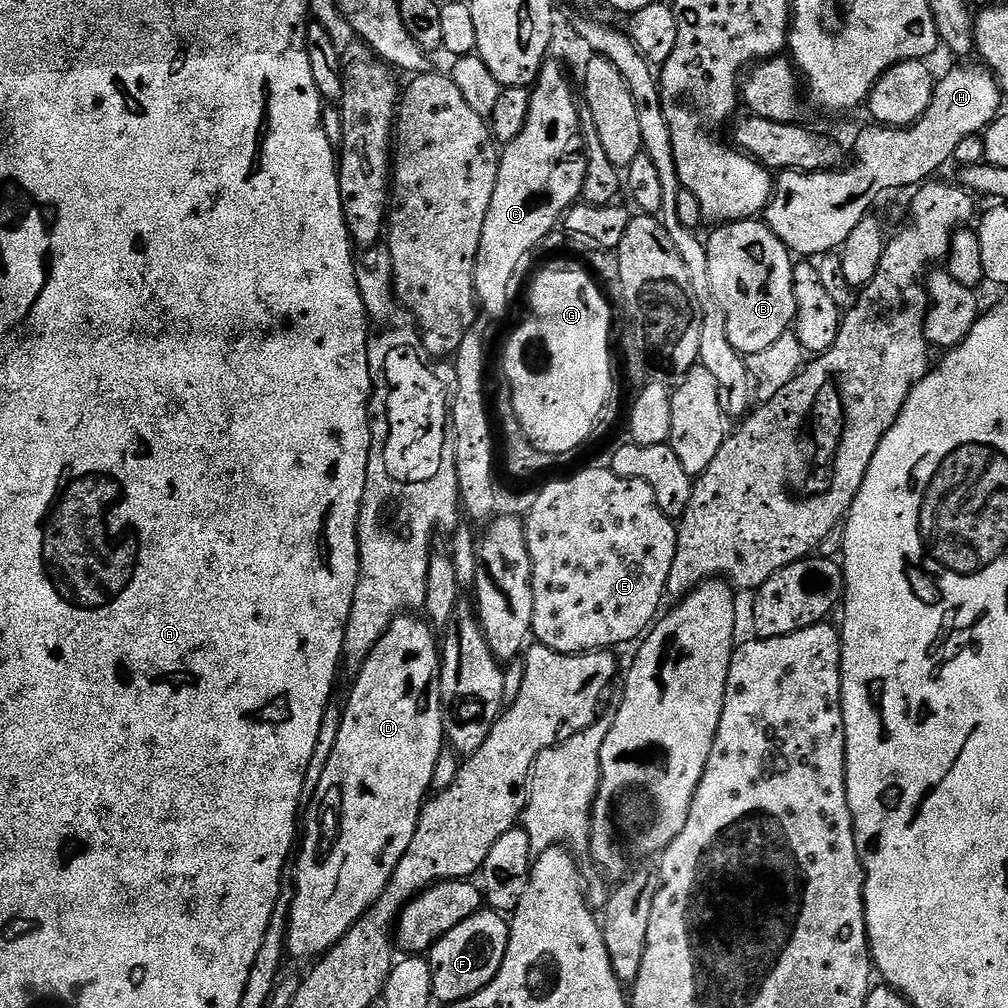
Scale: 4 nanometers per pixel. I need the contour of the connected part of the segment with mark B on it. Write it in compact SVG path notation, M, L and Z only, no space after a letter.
M759 219L733 220L731 224L721 224L712 237L707 237L708 269L710 282L716 295L716 301L724 312L726 330L730 342L736 351L745 357L758 354L773 346L784 331L793 327L796 318L796 304L792 271L793 253L770 231L768 225Z

